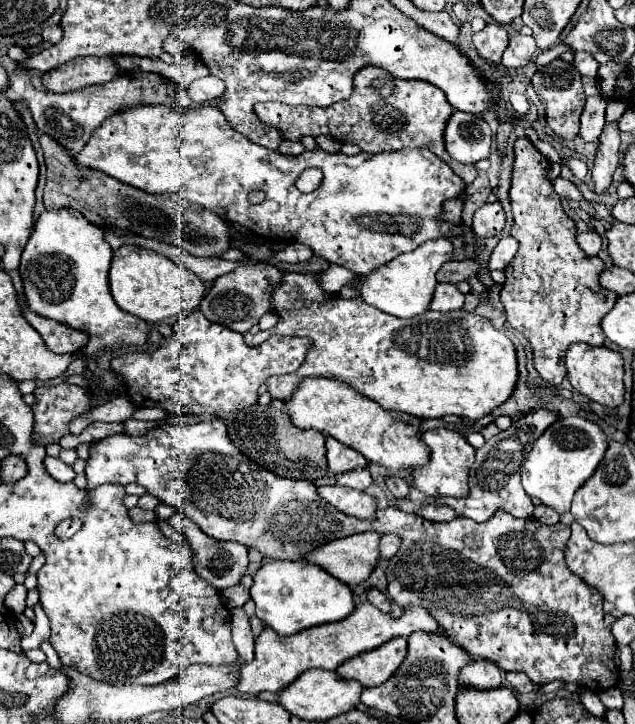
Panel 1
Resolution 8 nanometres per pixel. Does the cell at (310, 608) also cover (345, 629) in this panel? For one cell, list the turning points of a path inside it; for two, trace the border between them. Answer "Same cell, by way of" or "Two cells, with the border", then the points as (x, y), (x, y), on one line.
Two cells, with the border (266, 627), (276, 631), (276, 634), (291, 636), (317, 625), (341, 621), (348, 614), (351, 614), (354, 607)

